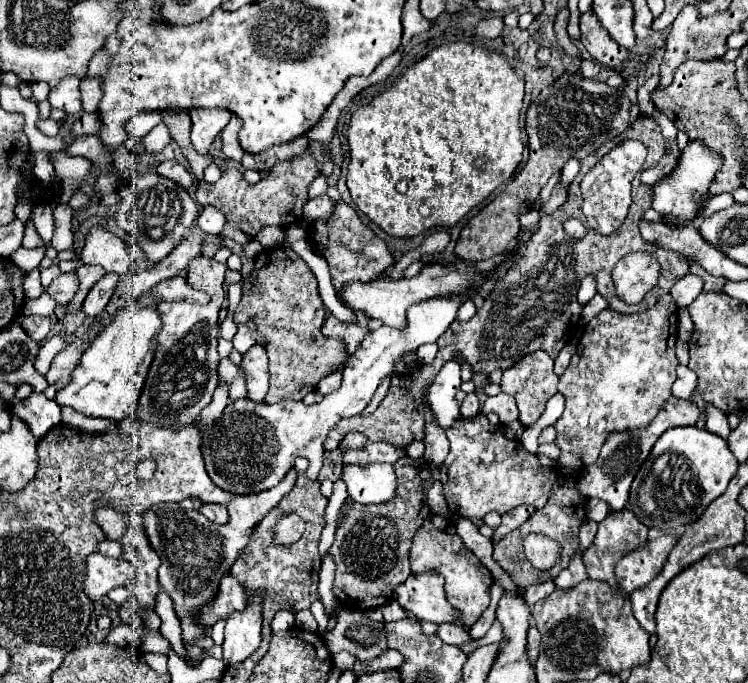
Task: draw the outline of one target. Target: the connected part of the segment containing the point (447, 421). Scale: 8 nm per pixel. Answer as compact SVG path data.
M448 361L440 373L434 377L426 403L436 419L436 423L446 431L460 417L460 405L456 401L456 391L460 389L460 365L456 361Z

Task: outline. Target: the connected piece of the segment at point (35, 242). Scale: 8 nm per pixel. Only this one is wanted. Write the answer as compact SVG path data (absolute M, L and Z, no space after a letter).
M30 221L28 227L26 227L26 233L24 233L24 243L22 243L22 247L26 247L26 249L36 249L36 247L40 247L42 243L44 243L44 241L38 237L38 233L36 233L32 221Z

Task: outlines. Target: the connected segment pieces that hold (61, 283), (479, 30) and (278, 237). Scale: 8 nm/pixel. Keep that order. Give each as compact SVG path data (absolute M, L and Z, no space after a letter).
M76 271L62 273L62 275L58 275L58 277L50 283L48 293L50 293L50 297L52 297L56 303L66 305L66 303L76 295L78 285L80 285L80 283L78 283L78 277L76 277Z
M488 17L488 19L482 19L482 21L474 27L476 35L486 37L486 39L496 39L496 37L500 37L502 29L504 29L504 25L502 25L502 19L500 19L500 17Z
M268 225L268 227L262 227L256 235L254 235L254 241L258 241L262 247L276 247L284 241L284 231L280 227L274 227L274 225Z

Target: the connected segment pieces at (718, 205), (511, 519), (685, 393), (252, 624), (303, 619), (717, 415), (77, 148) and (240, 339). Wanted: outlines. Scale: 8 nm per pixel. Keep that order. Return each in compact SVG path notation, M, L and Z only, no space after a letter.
M720 193L720 195L712 197L710 201L706 201L698 217L705 219L722 209L726 209L726 207L730 207L730 205L732 205L732 195L730 193Z
M520 505L512 511L508 511L508 515L502 515L502 523L494 529L494 535L492 535L492 541L500 541L504 535L508 535L512 529L520 527L530 515L534 513L534 507L528 507L528 505Z
M678 365L678 377L672 385L672 395L680 397L680 399L690 399L694 389L696 389L696 373L690 371L688 367L684 365Z
M258 593L242 613L232 613L224 627L224 665L238 665L248 659L262 641L262 599Z
M308 609L296 613L296 625L302 627L302 629L306 629L306 631L316 631L316 629L318 629L316 619L314 619L314 615L312 615Z
M708 405L708 409L706 409L706 429L716 433L722 439L726 439L730 435L730 427L728 427L726 415L720 409L714 409L712 405Z
M82 135L80 139L74 139L74 143L68 147L68 155L86 157L88 161L92 161L92 165L112 163L112 153L106 151L98 135Z
M238 325L238 333L234 335L232 343L234 343L234 349L238 353L246 353L252 345L264 343L264 339L262 339L262 335L258 331L252 331L252 329L244 327L244 325Z

